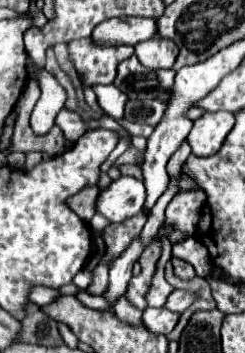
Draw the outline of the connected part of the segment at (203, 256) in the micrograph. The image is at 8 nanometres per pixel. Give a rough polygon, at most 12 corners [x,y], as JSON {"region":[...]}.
{"region":[[196,238],[172,246],[172,256],[190,262],[196,276],[210,270],[206,246]]}

